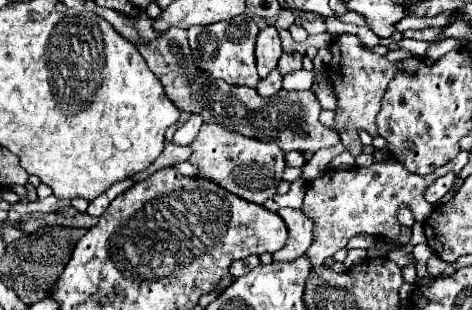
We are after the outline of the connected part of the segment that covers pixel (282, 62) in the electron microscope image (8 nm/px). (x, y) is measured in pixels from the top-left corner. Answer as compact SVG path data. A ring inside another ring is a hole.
M283 53L281 59L279 59L279 71L283 75L287 73L293 73L295 69L301 69L301 61L303 61L303 55L301 53Z

